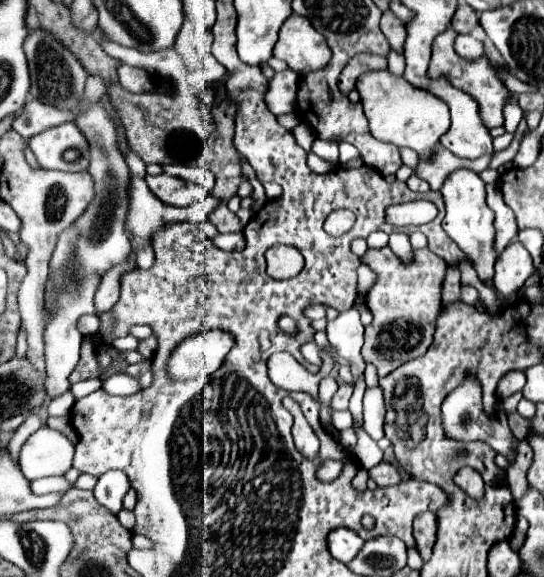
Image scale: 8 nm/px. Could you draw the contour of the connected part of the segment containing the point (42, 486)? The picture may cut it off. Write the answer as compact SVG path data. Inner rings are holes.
M64 475L46 477L46 479L38 479L38 481L32 483L32 491L36 495L42 495L42 493L66 493L70 487L72 487L72 483Z

